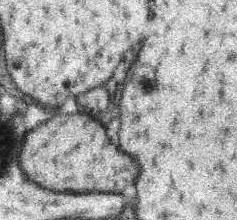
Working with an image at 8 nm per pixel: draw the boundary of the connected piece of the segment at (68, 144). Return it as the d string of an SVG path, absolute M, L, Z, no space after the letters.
M55 114L25 136L21 168L33 182L57 192L123 192L135 184L139 164L125 156L105 134L105 126L94 114Z

